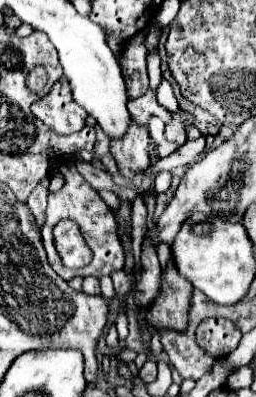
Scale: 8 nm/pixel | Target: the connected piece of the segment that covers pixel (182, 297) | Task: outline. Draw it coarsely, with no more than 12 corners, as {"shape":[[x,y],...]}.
{"shape":[[171,259],[147,309],[153,327],[185,329],[193,287]]}

